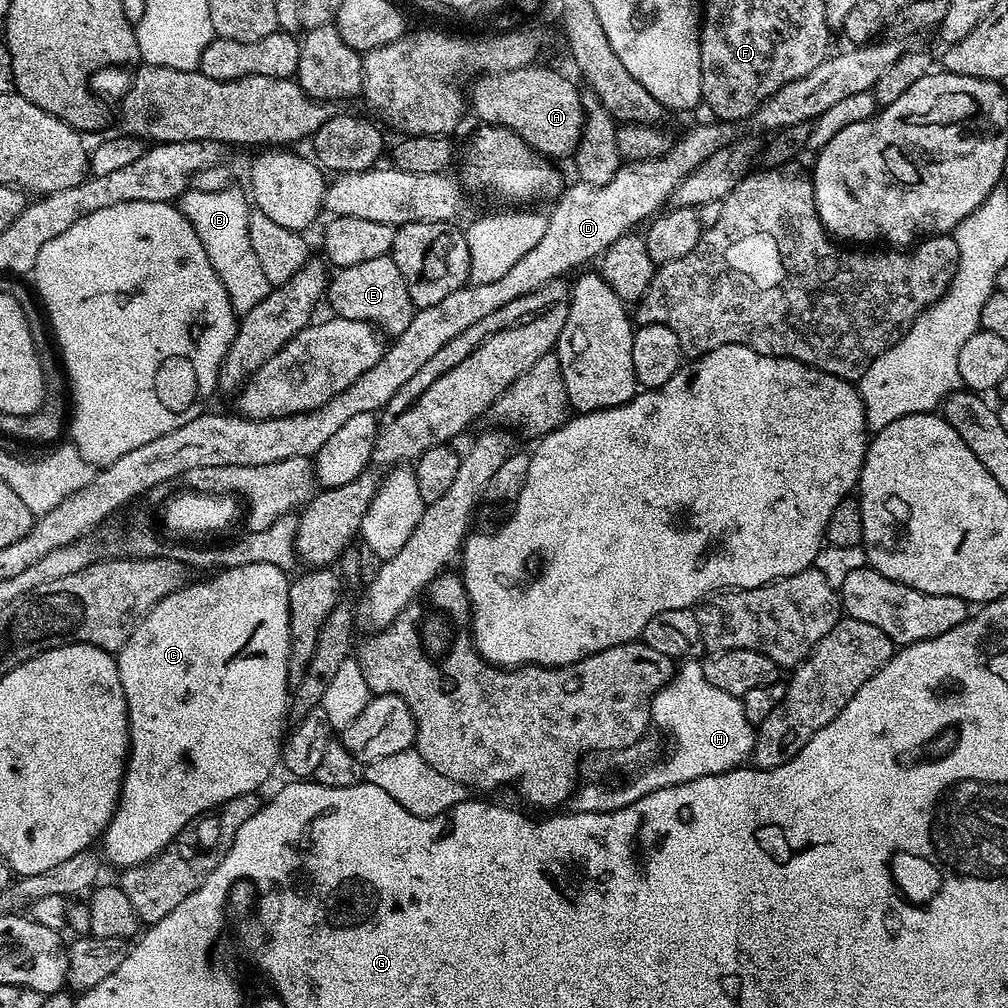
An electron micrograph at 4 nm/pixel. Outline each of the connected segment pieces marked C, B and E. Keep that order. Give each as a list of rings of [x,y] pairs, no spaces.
[[[254,562],[246,566],[234,566],[217,571],[209,580],[189,582],[177,592],[172,592],[162,602],[155,604],[134,630],[130,642],[116,656],[118,674],[122,678],[122,690],[128,703],[128,762],[124,769],[124,784],[120,787],[120,803],[102,837],[102,856],[105,861],[117,864],[117,869],[132,868],[136,864],[154,858],[192,820],[205,812],[211,812],[230,798],[247,792],[256,792],[268,780],[282,760],[282,741],[286,736],[284,719],[290,716],[290,685],[288,683],[288,659],[290,658],[290,610],[288,586],[290,576],[278,566],[266,562]]]
[[[233,186],[226,190],[210,190],[209,192],[187,191],[178,201],[181,214],[194,226],[194,234],[202,242],[202,250],[206,250],[206,258],[210,258],[210,266],[214,266],[214,274],[226,286],[226,294],[230,298],[232,308],[237,314],[254,310],[262,298],[270,291],[266,282],[266,274],[254,249],[250,246],[250,200]]]
[[[391,255],[370,258],[370,262],[358,262],[358,266],[335,269],[328,282],[326,300],[327,303],[332,303],[331,311],[335,315],[371,324],[381,333],[389,332],[389,337],[392,338],[400,336],[402,330],[410,326],[414,311],[406,282],[402,278],[402,270],[398,270]]]

